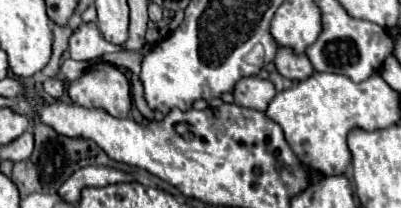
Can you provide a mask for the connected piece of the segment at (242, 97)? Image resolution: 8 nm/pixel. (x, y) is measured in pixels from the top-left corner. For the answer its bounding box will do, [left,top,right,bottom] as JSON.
[234,75,276,111]

